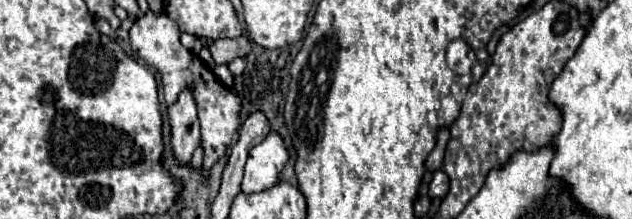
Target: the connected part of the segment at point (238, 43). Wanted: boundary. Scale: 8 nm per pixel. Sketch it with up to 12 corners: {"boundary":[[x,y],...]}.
{"boundary":[[218,39],[210,45],[210,53],[220,63],[250,53],[250,41]]}

